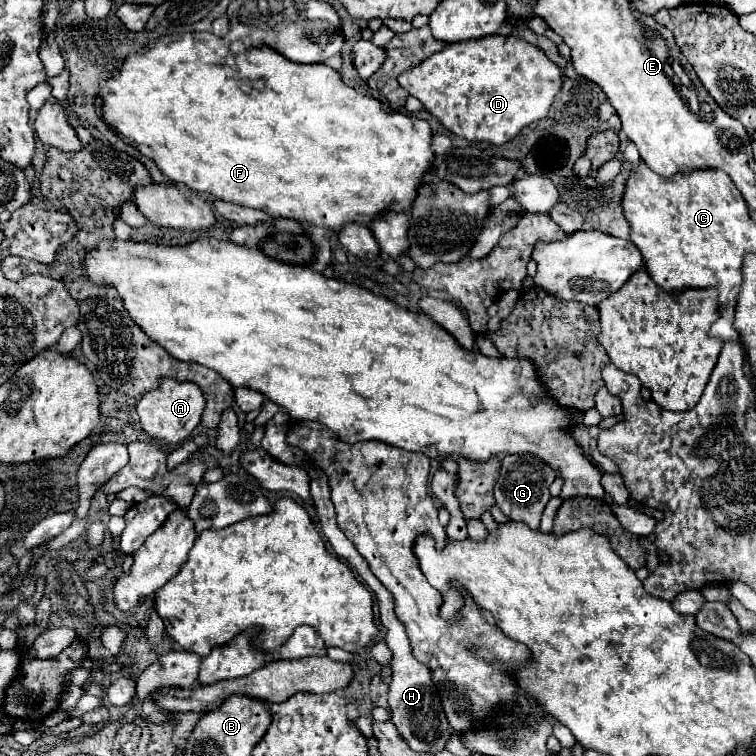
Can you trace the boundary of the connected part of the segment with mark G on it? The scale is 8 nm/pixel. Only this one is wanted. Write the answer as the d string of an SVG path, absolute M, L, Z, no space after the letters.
M505 456L501 462L501 476L495 484L495 500L501 512L517 522L527 524L531 530L539 528L539 520L543 514L543 508L549 502L549 484L555 480L555 472L551 466L543 464L543 460L535 456Z

